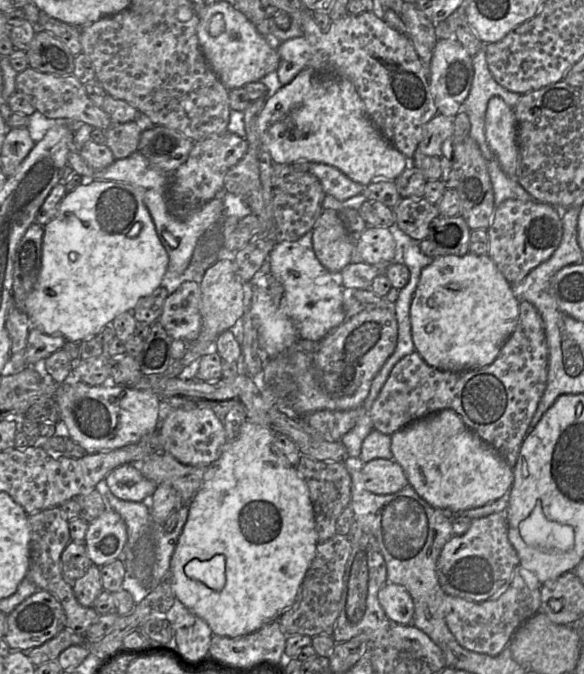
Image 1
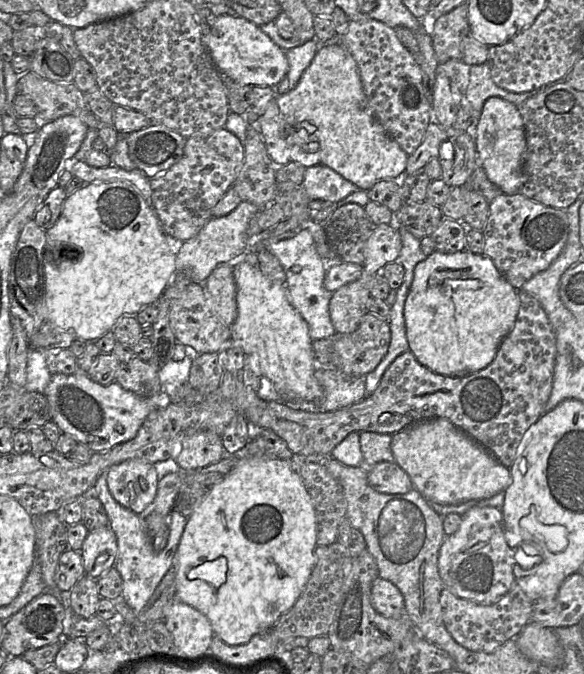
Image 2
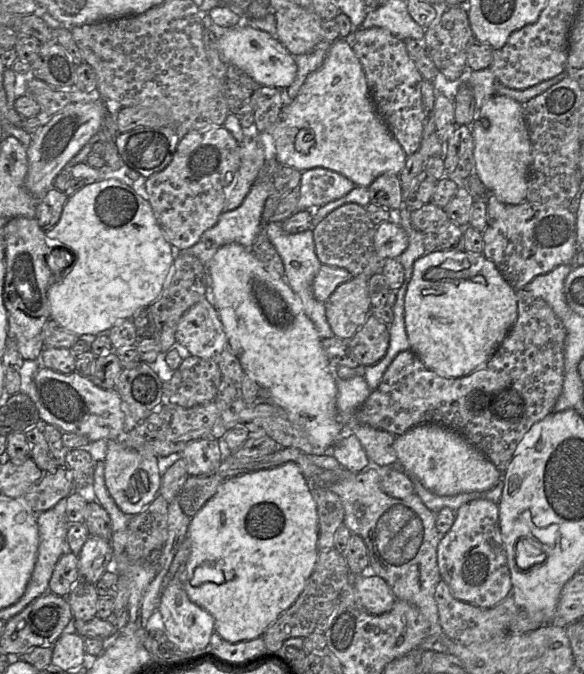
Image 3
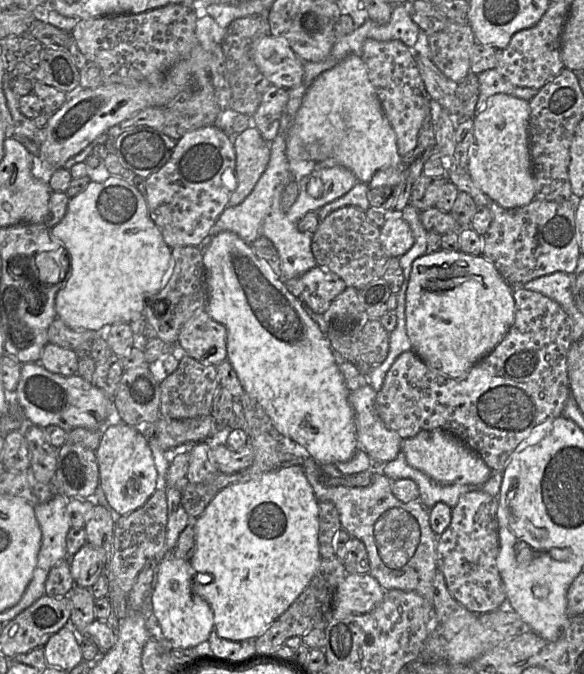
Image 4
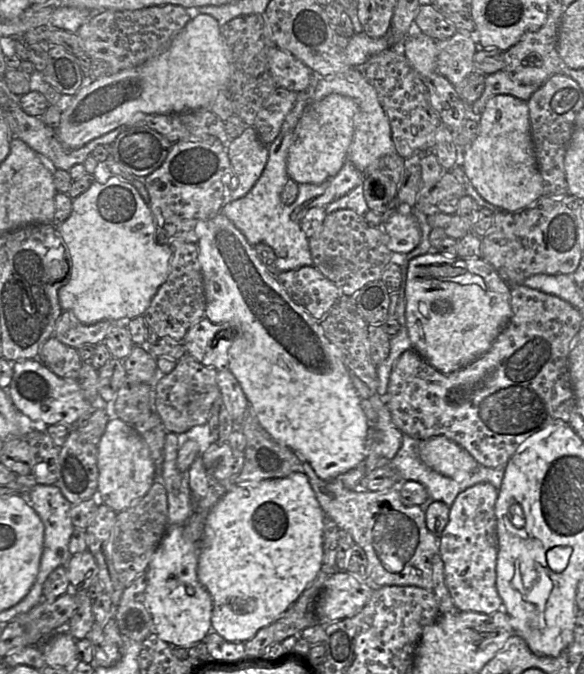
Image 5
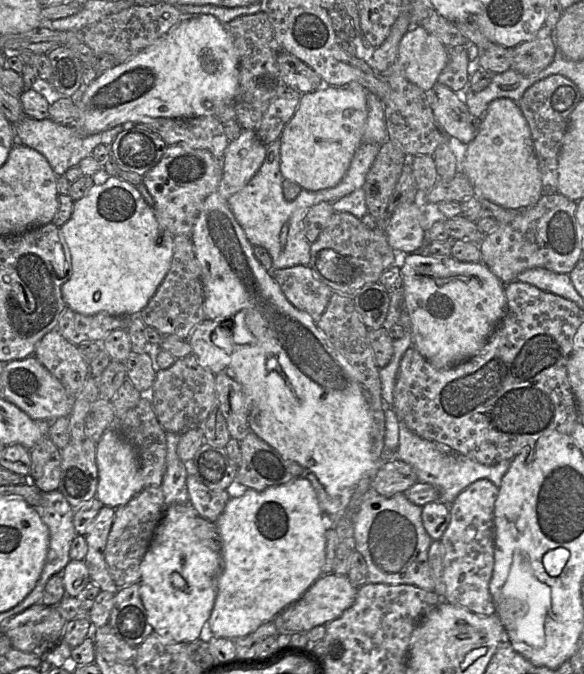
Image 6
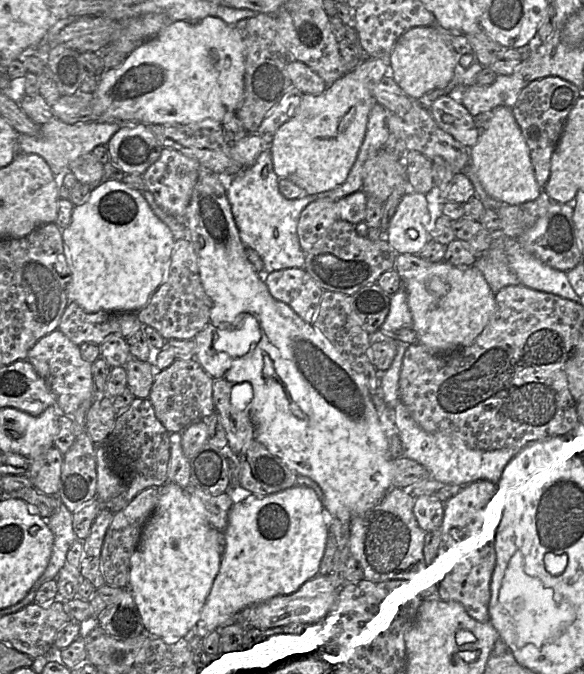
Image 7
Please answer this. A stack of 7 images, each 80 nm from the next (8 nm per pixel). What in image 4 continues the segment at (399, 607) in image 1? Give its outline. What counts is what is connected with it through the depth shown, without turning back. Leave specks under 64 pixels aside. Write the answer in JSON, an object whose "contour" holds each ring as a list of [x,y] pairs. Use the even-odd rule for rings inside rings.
{"contour":[[[346,574],[336,588],[331,618],[369,613],[382,602],[384,595],[385,590],[370,574]]]}

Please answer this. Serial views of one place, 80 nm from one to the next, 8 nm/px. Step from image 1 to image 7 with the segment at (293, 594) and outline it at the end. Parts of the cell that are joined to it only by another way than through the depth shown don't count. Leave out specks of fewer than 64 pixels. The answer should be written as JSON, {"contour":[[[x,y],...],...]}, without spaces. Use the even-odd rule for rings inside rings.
{"contour":[[[299,485],[267,496],[251,493],[241,502],[232,505],[228,513],[227,527],[223,531],[225,551],[220,569],[196,624],[196,634],[201,639],[219,628],[236,623],[237,615],[245,608],[275,597],[291,595],[319,574],[329,535],[324,521],[324,510],[324,501],[314,490]]]}

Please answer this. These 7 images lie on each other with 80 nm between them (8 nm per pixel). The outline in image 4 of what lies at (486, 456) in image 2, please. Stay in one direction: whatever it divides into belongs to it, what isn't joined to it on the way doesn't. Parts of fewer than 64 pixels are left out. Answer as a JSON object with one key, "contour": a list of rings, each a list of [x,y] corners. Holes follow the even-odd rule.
{"contour":[[[422,430],[415,436],[404,439],[401,450],[410,466],[441,483],[484,484],[492,474],[492,470],[477,452],[454,435],[441,430]]]}

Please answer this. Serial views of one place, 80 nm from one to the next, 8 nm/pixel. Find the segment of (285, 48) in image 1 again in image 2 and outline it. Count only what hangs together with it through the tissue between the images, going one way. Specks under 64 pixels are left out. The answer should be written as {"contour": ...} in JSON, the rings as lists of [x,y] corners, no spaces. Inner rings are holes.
{"contour":[[[316,38],[285,51],[289,69],[282,81],[276,85],[276,93],[284,94],[298,83],[304,70],[310,65],[321,44]]]}

